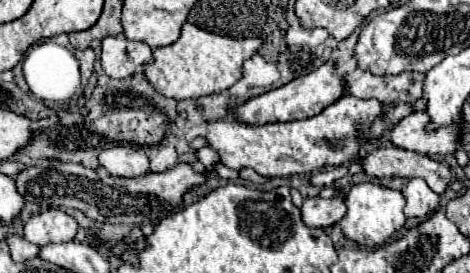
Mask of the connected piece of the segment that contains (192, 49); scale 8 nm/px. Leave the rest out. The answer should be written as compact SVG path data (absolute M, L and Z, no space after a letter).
M184 23L180 39L176 43L154 49L154 63L144 65L144 75L164 97L198 99L230 89L242 77L242 63L250 59L260 45L262 39L258 37L232 39L204 31L192 23Z

